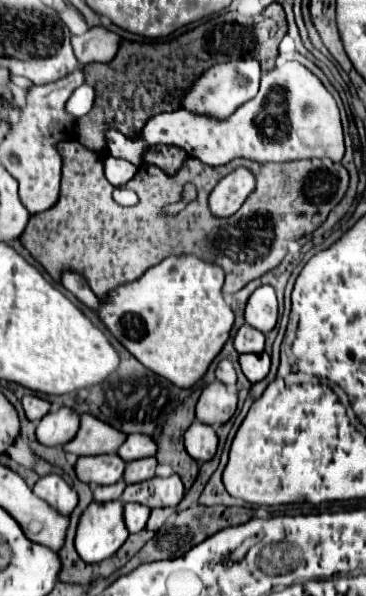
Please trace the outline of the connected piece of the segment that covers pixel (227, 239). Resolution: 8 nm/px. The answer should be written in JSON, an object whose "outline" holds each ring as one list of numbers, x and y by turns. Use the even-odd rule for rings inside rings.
{"outline":[[61,141,59,155,63,159,59,201,49,211,31,215,19,241,55,281,61,281,63,271,75,271,87,279,87,285,99,299,111,289,139,279,149,267,169,255,195,255,207,263,221,265,225,271,223,293,237,293,249,281,283,261,289,239,313,233,343,199,349,183,347,169,327,159,267,165,237,159,225,167,209,167,189,157,173,177,155,169,155,165,143,163,125,185,137,193,139,203,135,207,121,207,111,197,115,187,105,179,99,153,89,151,77,141],[237,167,249,169,257,179,257,187,235,215,219,219,209,211,207,197,221,177],[187,183,195,185,197,199,175,217,161,215,167,203,181,201,181,189]]}

